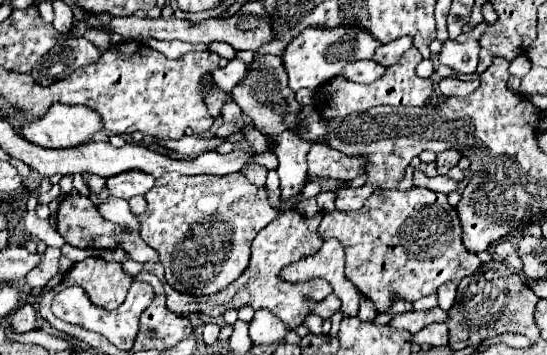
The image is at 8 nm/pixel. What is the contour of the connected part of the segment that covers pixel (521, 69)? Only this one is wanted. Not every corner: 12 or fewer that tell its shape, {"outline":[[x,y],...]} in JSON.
{"outline":[[527,56],[511,62],[509,72],[517,78],[529,72],[531,62]]}

